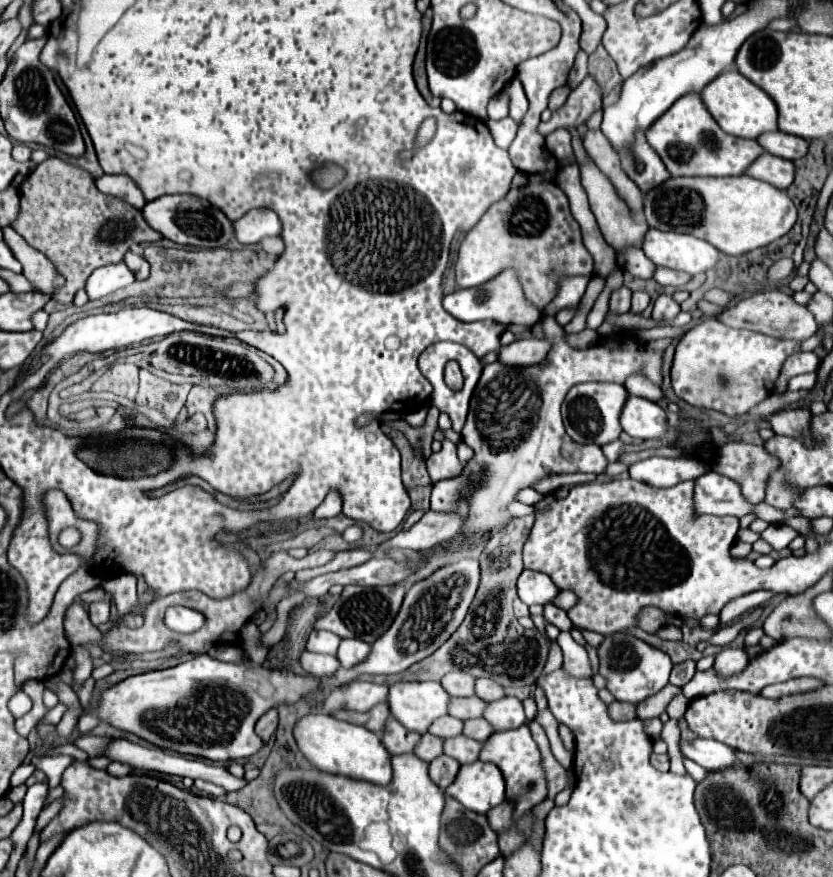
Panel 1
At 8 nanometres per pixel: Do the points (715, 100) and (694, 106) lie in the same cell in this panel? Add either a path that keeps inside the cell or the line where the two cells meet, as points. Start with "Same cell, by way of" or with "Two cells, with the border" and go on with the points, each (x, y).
Two cells, with the border (701, 92), (702, 99), (706, 104), (707, 110), (710, 111), (710, 115), (714, 117), (716, 123), (726, 133), (737, 138), (757, 140)

